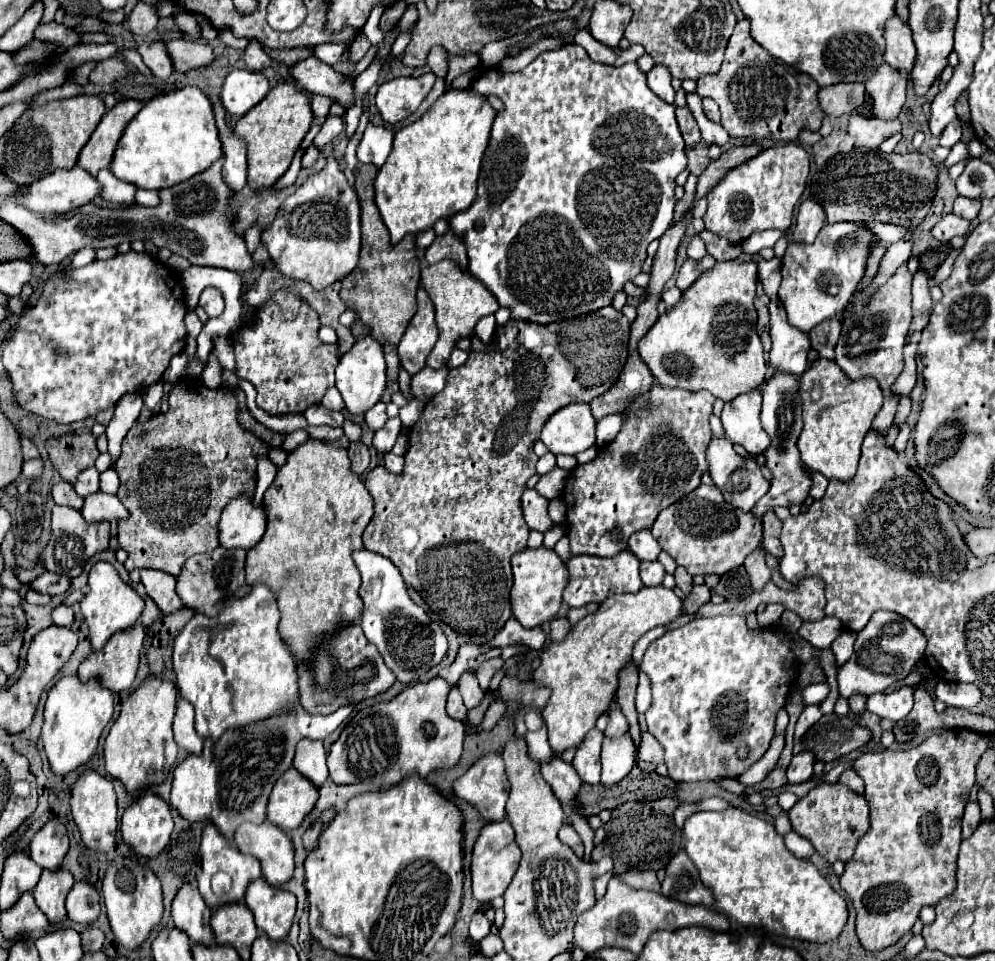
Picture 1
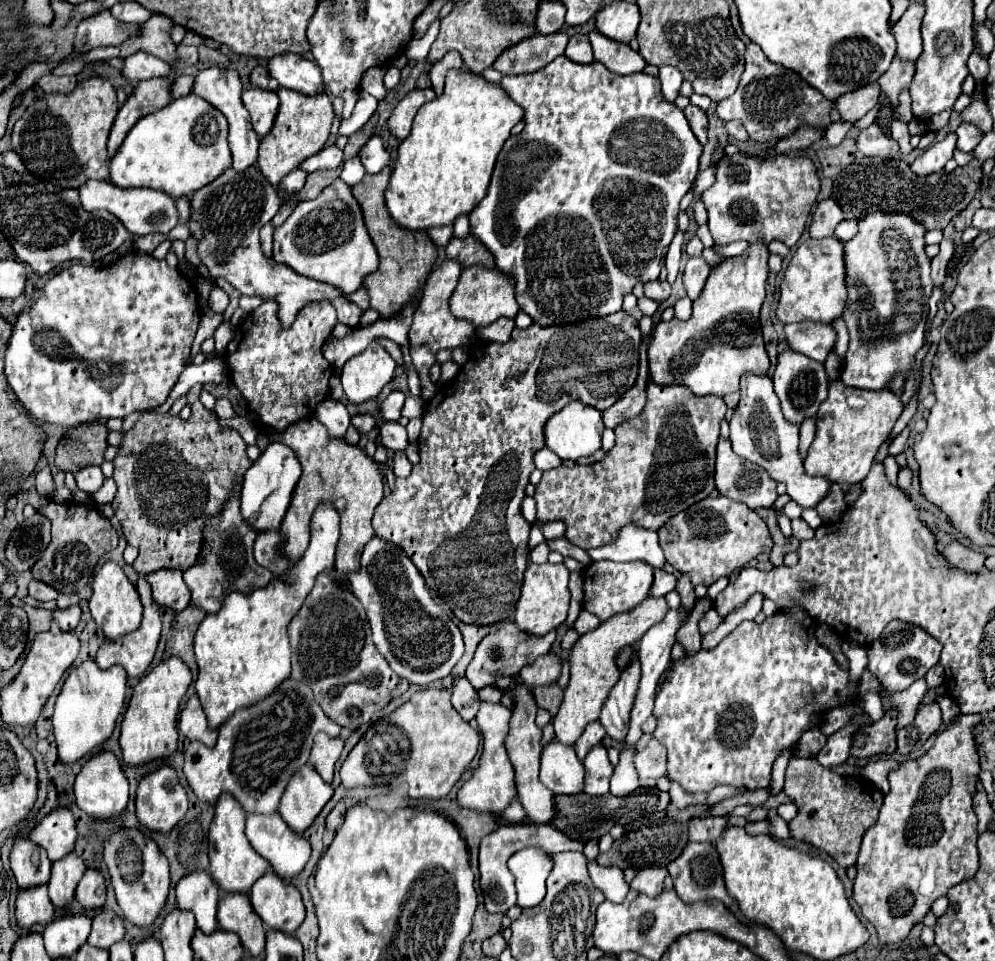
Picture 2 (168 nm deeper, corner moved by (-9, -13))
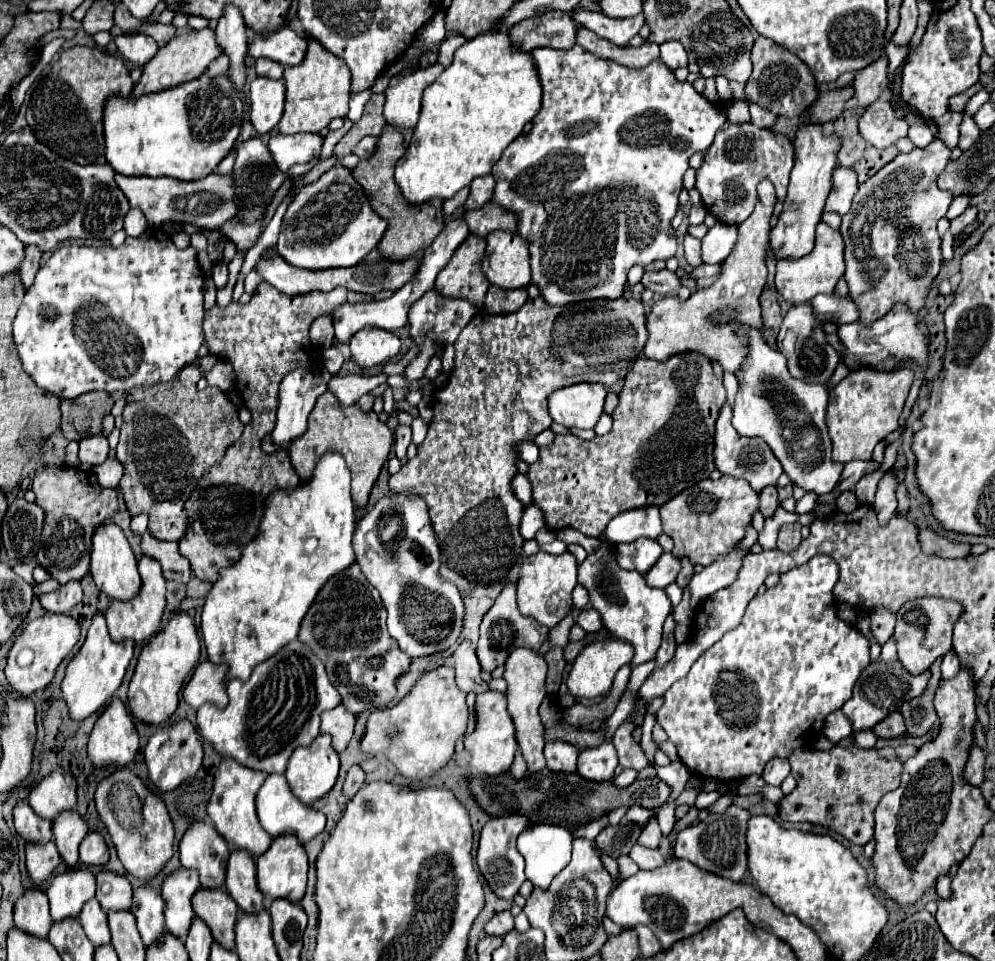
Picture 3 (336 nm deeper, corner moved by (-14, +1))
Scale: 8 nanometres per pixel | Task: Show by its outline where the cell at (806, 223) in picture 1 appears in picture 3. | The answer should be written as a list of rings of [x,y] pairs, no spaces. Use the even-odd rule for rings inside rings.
[[[838,167],[834,171],[834,179],[832,179],[832,191],[826,199],[826,205],[824,205],[824,211],[834,211],[838,215],[844,215],[850,205],[852,205],[852,199],[858,191],[858,175],[852,167]]]

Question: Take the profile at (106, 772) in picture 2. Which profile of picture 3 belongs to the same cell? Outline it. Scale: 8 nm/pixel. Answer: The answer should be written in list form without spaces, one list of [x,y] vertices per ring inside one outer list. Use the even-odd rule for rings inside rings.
[[[114,697],[104,713],[98,717],[90,741],[88,755],[94,767],[128,765],[138,751],[138,731],[134,727],[134,717],[126,709],[124,701]]]

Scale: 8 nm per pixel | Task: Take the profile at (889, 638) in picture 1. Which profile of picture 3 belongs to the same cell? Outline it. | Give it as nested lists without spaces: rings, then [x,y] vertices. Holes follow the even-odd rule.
[[[926,597],[926,599],[914,599],[904,603],[898,609],[898,623],[894,629],[894,635],[898,639],[898,659],[910,673],[922,673],[930,669],[930,665],[946,655],[952,647],[952,629],[956,621],[962,617],[964,609],[958,601],[952,599],[938,599],[938,597]]]

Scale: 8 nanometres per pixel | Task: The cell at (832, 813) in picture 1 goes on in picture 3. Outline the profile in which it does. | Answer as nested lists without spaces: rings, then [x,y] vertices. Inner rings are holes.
[[[858,745],[834,747],[832,751],[796,749],[790,755],[790,765],[798,787],[778,803],[780,819],[820,823],[856,845],[866,845],[874,837],[874,809],[882,795],[900,785],[904,769],[900,759],[886,759],[874,747],[862,749]]]

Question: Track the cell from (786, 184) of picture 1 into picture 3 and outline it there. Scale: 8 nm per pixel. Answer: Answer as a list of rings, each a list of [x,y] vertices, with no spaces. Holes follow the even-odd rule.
[[[728,123],[716,133],[714,143],[704,153],[702,165],[696,169],[696,189],[700,191],[704,207],[722,223],[742,223],[756,205],[756,185],[768,177],[778,191],[778,199],[786,197],[788,177],[794,165],[794,147],[788,137],[772,129],[756,127],[752,123]]]

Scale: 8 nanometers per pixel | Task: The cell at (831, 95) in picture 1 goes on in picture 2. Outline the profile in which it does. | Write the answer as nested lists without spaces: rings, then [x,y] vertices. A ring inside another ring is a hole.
[[[871,83],[871,85],[865,85],[857,91],[851,91],[851,93],[845,93],[841,95],[837,101],[835,101],[835,107],[841,115],[841,121],[859,121],[863,115],[867,115],[879,101],[879,85],[877,83]]]

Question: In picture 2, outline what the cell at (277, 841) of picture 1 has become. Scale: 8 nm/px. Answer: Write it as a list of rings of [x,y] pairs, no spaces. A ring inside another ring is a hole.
[[[275,813],[275,815],[249,815],[249,817],[247,817],[245,835],[247,835],[251,847],[253,847],[263,859],[267,859],[267,861],[271,863],[273,871],[275,871],[283,881],[295,879],[295,877],[303,871],[305,863],[309,861],[309,855],[311,855],[309,843],[307,843],[301,835],[293,833],[293,831],[285,825],[285,821],[279,817],[279,813]]]

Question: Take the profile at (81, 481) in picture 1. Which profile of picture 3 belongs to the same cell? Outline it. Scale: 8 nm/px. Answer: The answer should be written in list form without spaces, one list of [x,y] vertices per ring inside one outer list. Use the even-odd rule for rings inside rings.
[[[104,435],[86,437],[80,443],[80,461],[88,465],[100,465],[108,457],[108,441]]]

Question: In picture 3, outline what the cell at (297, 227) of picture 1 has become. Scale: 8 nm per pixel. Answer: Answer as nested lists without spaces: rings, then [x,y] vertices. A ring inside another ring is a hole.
[[[338,163],[318,181],[300,189],[284,215],[276,249],[290,265],[302,269],[352,267],[380,243],[386,227],[388,223],[372,211],[352,171]]]

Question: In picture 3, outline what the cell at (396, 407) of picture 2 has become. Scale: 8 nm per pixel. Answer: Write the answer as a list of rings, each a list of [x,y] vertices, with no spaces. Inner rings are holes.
[[[426,293],[426,297],[420,297],[414,301],[408,313],[408,325],[410,325],[410,337],[418,345],[418,355],[408,363],[406,375],[410,379],[422,379],[424,369],[428,367],[428,361],[444,349],[448,343],[454,343],[460,335],[460,331],[470,323],[470,319],[476,315],[476,305],[470,305],[470,301],[464,299],[452,299],[452,297],[442,297],[440,293]]]

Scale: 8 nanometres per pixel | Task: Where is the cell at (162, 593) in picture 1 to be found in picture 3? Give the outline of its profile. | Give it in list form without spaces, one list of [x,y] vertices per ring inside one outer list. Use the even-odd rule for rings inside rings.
[[[146,531],[142,535],[142,551],[162,563],[164,577],[168,581],[188,583],[188,579],[192,577],[190,561],[186,561],[186,557],[180,555],[178,543],[174,543],[174,541],[158,541],[150,531]]]

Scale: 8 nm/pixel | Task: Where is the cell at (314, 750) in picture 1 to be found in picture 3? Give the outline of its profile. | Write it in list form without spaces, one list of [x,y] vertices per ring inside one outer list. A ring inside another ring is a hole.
[[[342,703],[330,711],[324,711],[322,715],[322,733],[332,735],[332,745],[338,753],[342,753],[346,749],[346,745],[350,743],[352,735],[354,735],[354,723],[356,723],[356,715],[350,713]]]

